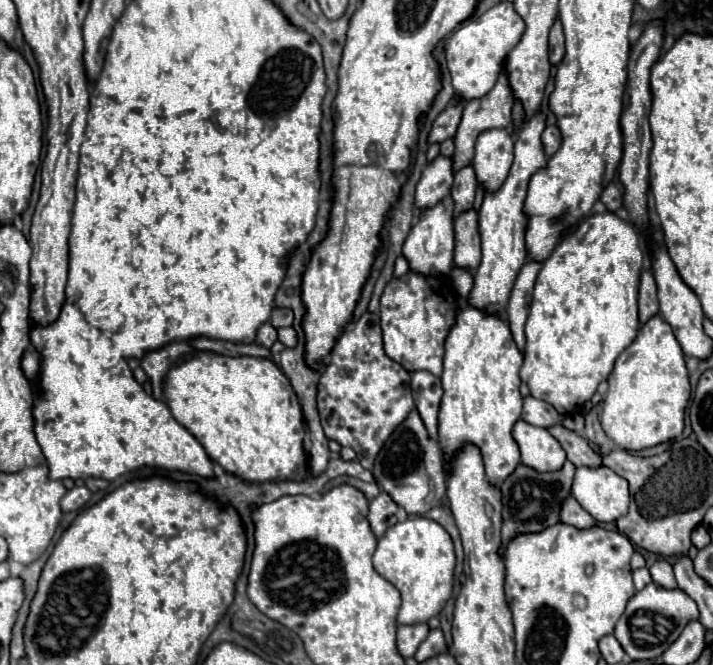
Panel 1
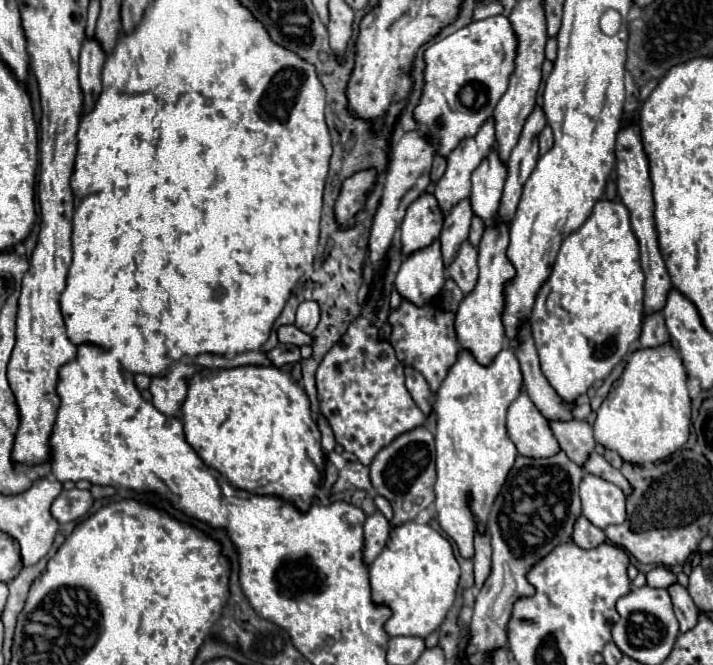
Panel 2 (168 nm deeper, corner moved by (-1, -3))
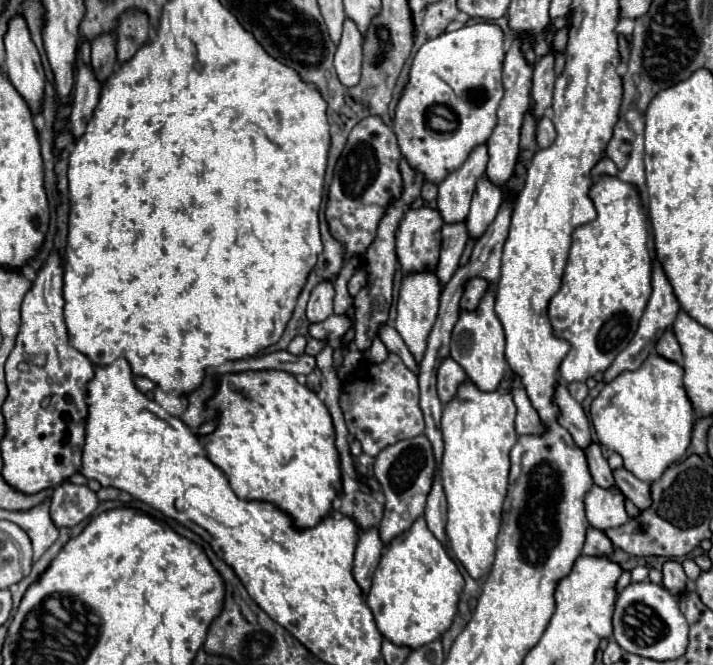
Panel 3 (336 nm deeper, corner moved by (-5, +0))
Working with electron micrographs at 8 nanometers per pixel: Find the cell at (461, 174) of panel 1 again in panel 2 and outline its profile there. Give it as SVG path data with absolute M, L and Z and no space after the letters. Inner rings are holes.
M469 200L459 202L449 216L445 216L443 222L443 230L439 236L441 242L441 254L443 254L443 264L449 266L459 250L459 246L467 240L469 234L469 226L471 226L471 218L473 218L473 210Z

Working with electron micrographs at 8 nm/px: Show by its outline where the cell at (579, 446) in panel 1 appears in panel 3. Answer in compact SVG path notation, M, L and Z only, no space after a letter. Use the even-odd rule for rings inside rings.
M615 469L615 483L617 487L623 491L625 499L629 499L633 505L637 505L639 509L647 509L651 505L651 493L649 493L649 485L641 479L637 479L633 473L629 473L627 469Z

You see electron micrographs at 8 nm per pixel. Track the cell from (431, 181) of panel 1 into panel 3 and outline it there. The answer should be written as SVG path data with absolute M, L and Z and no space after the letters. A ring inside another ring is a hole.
M433 207L409 209L397 229L397 257L403 271L433 269L441 249L443 217Z

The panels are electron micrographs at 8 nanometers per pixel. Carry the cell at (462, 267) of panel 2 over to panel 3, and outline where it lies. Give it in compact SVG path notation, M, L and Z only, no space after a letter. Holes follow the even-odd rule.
M479 277L471 279L461 297L461 309L475 309L479 305L483 293L487 291L487 287L489 287L489 283L485 279L479 279Z

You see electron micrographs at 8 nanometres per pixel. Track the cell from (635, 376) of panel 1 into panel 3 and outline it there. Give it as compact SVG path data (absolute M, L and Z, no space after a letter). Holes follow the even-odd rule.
M651 353L639 369L625 371L603 387L599 397L593 399L591 403L591 421L599 443L619 453L623 457L627 471L631 471L635 477L647 483L659 479L671 463L675 463L679 457L685 455L691 441L693 405L683 387L683 367L675 361L663 359L657 353Z

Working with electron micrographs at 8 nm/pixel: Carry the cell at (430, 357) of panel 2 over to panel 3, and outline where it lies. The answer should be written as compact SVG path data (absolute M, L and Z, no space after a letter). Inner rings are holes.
M447 357L443 359L443 363L439 365L439 371L437 371L437 393L439 393L439 399L443 403L451 401L455 391L457 391L457 385L465 379L465 371L463 367L459 367L459 363L455 363L455 359Z

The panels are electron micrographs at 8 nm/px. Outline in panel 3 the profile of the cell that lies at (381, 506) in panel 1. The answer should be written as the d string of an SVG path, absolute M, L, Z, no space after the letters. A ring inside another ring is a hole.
M371 527L371 531L363 531L363 535L359 535L353 575L355 575L355 581L359 583L359 587L363 589L363 593L367 593L371 587L371 577L373 577L373 571L375 571L379 559L381 559L383 547L385 545L379 537L377 527Z

